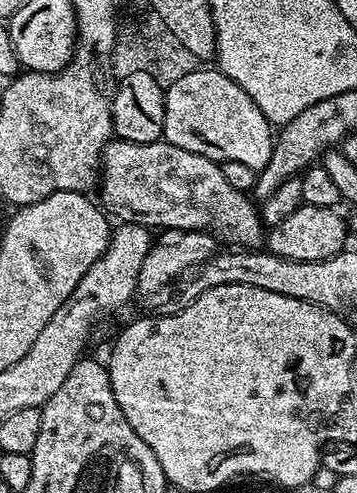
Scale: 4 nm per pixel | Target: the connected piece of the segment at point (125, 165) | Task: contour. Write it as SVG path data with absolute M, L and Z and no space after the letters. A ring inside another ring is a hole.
M116 138L110 140L104 152L101 153L100 188L102 200L100 203L114 217L117 215L118 221L144 224L157 230L166 228L199 230L210 232L217 237L218 241L225 243L226 240L229 243L226 245L229 246L256 250L262 247L263 225L258 205L246 193L235 190L235 186L231 186L231 182L223 178L220 163L203 158L203 154L191 154L191 150L183 150L164 139L150 144L136 144Z

